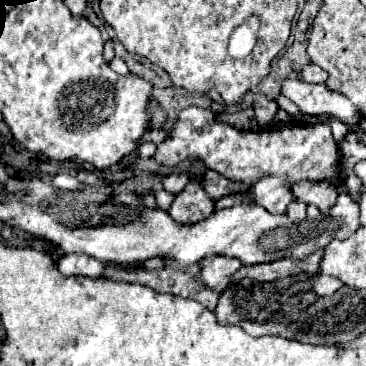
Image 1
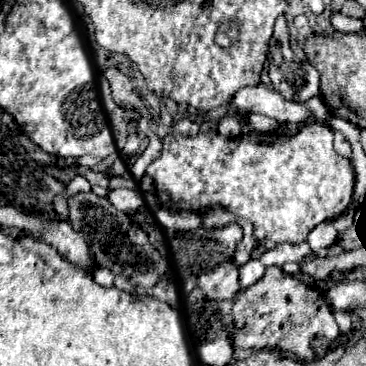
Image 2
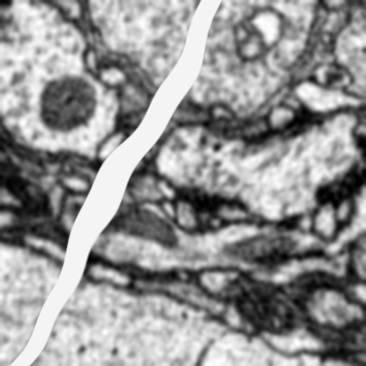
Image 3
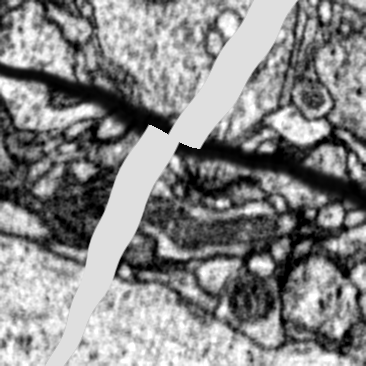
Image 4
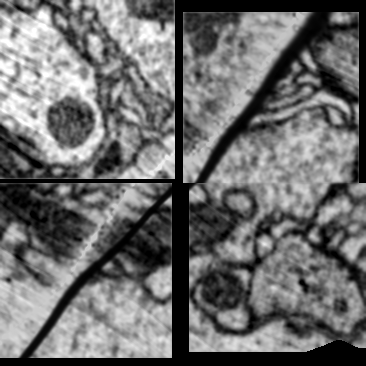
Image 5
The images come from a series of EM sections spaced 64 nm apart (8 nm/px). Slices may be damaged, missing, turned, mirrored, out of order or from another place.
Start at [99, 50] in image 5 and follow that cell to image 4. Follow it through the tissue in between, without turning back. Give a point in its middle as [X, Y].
[75, 29]

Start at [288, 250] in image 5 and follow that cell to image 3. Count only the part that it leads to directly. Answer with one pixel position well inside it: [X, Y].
[331, 308]

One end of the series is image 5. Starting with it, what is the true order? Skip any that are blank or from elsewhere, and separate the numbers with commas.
5, 2, 4, 3, 1

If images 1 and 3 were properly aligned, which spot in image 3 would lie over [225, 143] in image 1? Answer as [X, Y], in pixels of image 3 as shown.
[233, 159]

